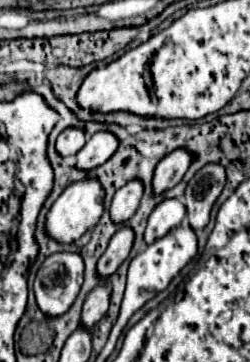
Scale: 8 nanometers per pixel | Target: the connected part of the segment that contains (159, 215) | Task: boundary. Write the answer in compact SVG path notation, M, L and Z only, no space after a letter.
M163 200L149 216L147 222L147 230L145 230L145 244L155 242L157 238L163 238L165 234L169 234L169 230L177 228L183 220L185 220L185 206L177 200Z

